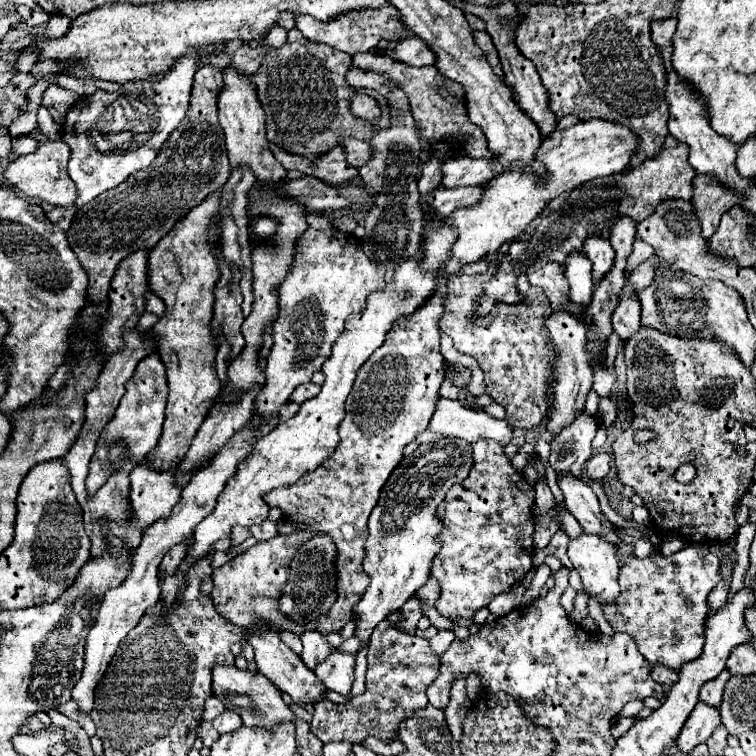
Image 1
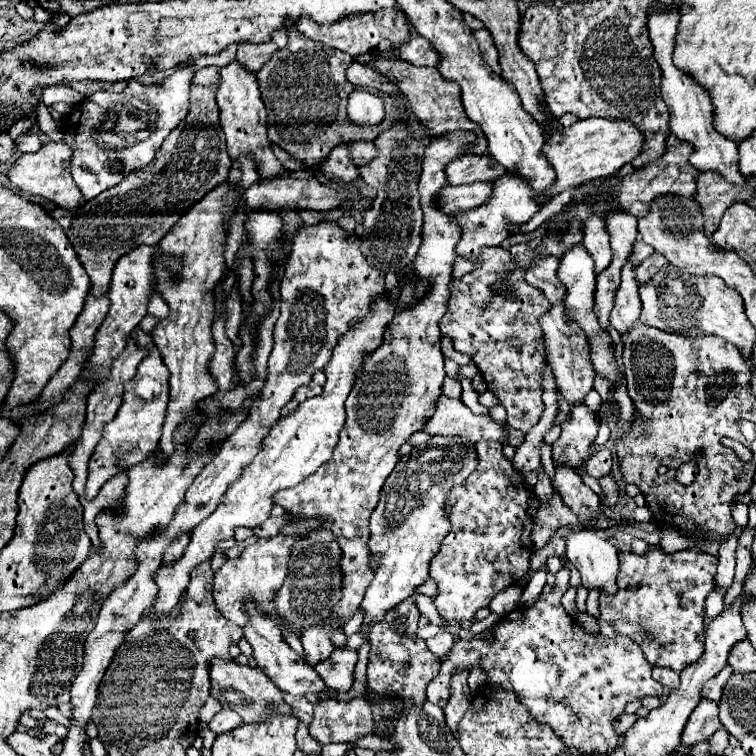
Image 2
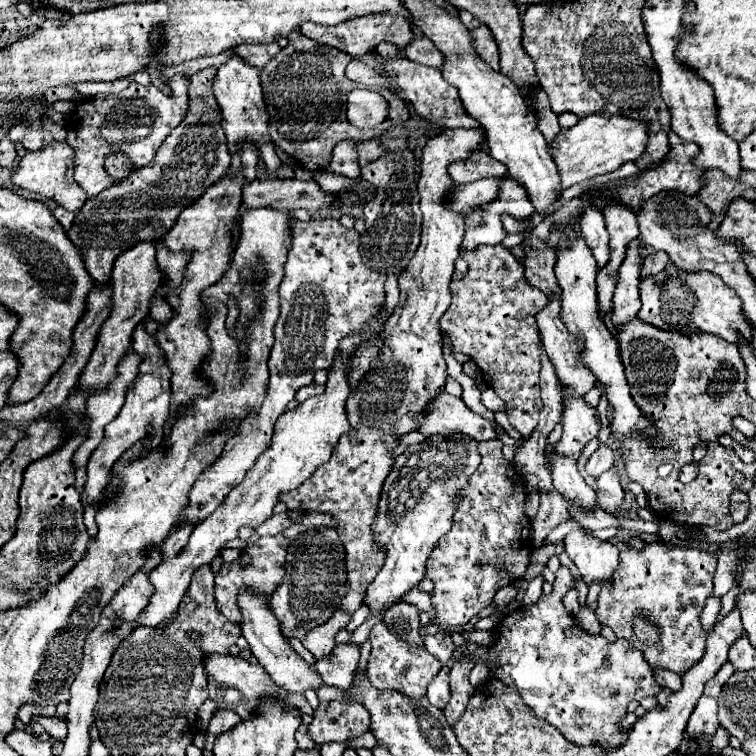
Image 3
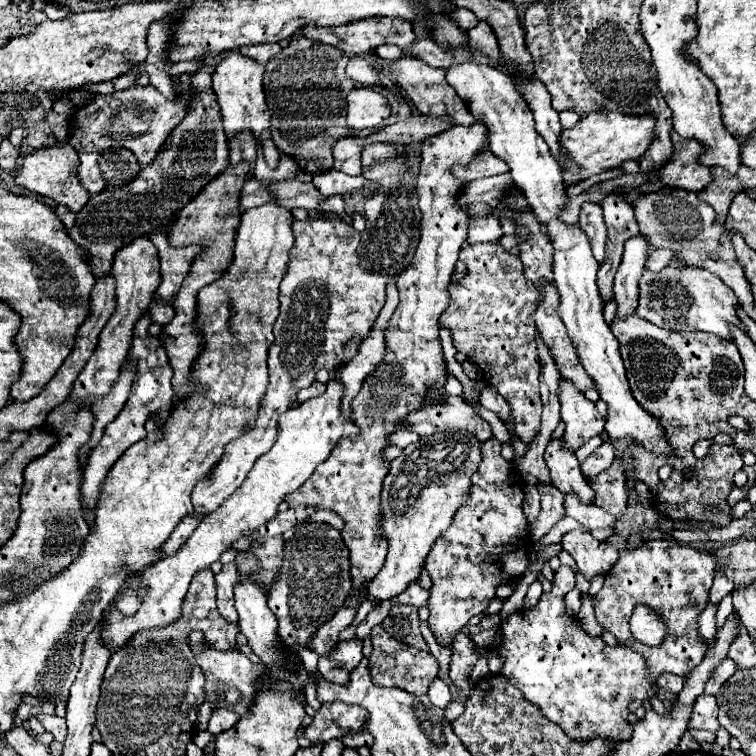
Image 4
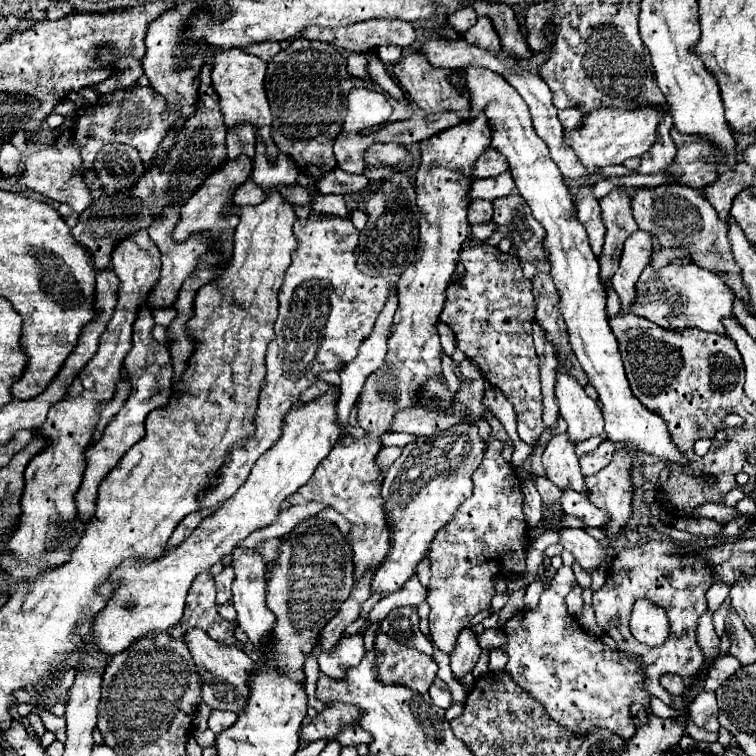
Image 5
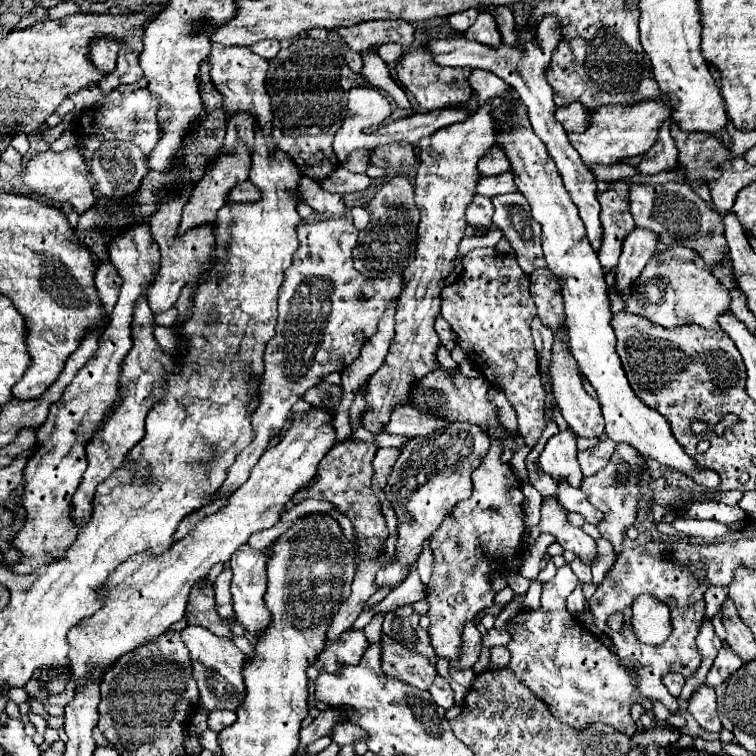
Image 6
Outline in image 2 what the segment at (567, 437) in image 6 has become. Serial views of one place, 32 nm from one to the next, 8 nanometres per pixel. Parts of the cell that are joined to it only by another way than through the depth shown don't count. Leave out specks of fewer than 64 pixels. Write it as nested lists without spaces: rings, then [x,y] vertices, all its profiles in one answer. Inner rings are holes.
[[[556,468],[554,486],[558,488],[564,504],[578,516],[578,520],[596,520],[596,512],[600,512],[600,500],[584,484],[582,476],[574,468]]]

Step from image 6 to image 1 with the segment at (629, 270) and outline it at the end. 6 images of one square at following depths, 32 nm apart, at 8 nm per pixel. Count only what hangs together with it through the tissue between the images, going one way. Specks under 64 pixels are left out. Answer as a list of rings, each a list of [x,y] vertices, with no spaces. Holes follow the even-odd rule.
[[[626,276],[626,286],[620,294],[620,304],[614,310],[612,324],[614,324],[614,332],[620,336],[622,344],[626,344],[628,336],[632,336],[640,330],[640,302],[632,296],[628,276]]]

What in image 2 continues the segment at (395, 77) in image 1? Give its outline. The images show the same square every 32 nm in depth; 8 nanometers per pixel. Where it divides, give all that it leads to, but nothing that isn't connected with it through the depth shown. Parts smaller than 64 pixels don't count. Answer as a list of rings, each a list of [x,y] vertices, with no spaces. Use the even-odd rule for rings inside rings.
[[[364,54],[364,56],[356,56],[354,58],[360,64],[372,64],[374,68],[378,68],[382,72],[382,76],[390,78],[408,98],[408,104],[416,116],[416,120],[420,124],[424,124],[426,134],[430,138],[440,138],[448,132],[454,130],[464,130],[464,132],[474,132],[476,134],[476,142],[470,144],[470,152],[472,154],[488,154],[488,144],[486,144],[486,136],[482,134],[482,130],[478,128],[478,124],[470,122],[470,118],[464,112],[464,106],[460,104],[460,86],[452,84],[448,80],[444,80],[438,72],[438,68],[416,68],[404,60],[398,58],[382,58],[382,56],[374,56],[374,54]]]

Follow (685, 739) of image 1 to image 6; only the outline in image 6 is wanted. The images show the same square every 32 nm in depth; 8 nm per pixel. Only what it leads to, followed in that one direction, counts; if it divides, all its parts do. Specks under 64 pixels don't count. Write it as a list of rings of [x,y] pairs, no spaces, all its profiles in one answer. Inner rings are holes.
[[[700,686],[688,702],[688,712],[708,732],[720,732],[722,730],[722,724],[718,720],[718,712],[716,712],[716,694],[712,688]]]

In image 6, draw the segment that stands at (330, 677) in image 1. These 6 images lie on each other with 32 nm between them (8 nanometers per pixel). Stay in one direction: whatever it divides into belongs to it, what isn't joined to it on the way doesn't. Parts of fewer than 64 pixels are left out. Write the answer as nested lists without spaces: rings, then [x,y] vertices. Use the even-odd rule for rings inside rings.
[[[346,630],[324,652],[320,652],[320,664],[324,672],[338,672],[344,664],[358,664],[366,652],[364,630]]]

